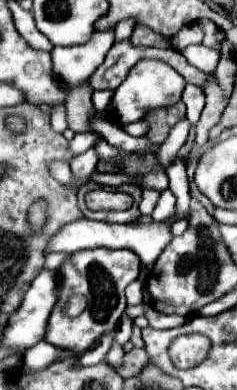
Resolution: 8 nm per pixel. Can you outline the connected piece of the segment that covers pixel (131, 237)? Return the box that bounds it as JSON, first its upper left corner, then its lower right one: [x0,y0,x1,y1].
[44,218,178,268]

